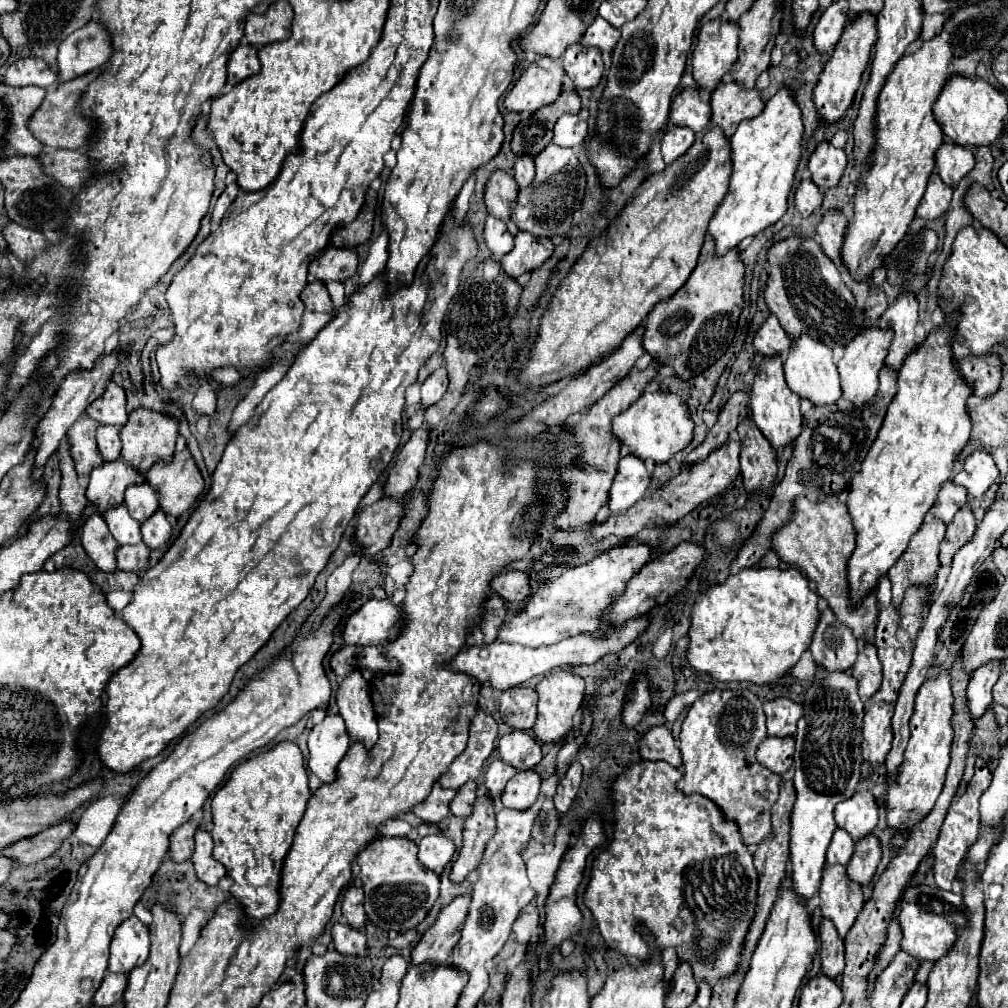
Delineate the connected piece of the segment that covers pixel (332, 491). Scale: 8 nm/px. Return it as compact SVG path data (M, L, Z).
M449 214L437 244L433 246L433 252L429 254L427 266L417 272L411 288L401 288L401 292L397 292L397 296L389 296L389 300L383 300L385 292L381 292L381 288L385 286L385 282L381 280L381 276L377 276L361 292L355 292L349 298L351 308L335 314L335 318L297 354L295 362L291 364L291 368L287 370L283 380L279 384L275 384L265 394L265 398L257 404L255 416L247 424L243 424L235 432L235 436L229 440L229 444L223 452L223 458L213 472L213 484L211 484L209 492L199 502L199 506L195 508L195 512L191 514L191 518L183 526L177 540L163 554L163 558L141 576L139 584L133 590L133 600L121 610L121 618L137 632L137 636L141 640L141 648L139 648L137 656L129 662L129 666L123 666L119 672L115 672L115 676L109 680L109 684L105 688L105 694L107 694L105 726L103 726L103 730L97 738L95 750L97 750L99 760L109 770L125 774L125 772L133 770L137 764L141 764L143 760L157 756L171 740L181 738L187 732L187 728L203 712L215 708L221 702L221 698L229 690L229 684L231 684L235 672L255 656L255 652L269 640L273 630L305 600L305 596L313 588L317 574L325 568L329 556L337 550L341 536L343 536L347 524L353 520L361 498L377 482L377 478L381 476L385 466L391 462L391 458L393 458L393 454L399 446L399 440L401 440L401 434L403 434L401 412L403 412L403 406L405 406L405 390L407 390L407 386L411 386L417 380L419 368L439 348L441 324L443 324L443 316L447 312L449 300L457 292L459 274L461 274L465 262L469 258L473 258L475 254L477 254L477 242L475 242L473 230L469 226L459 226L457 230L453 230L453 216Z

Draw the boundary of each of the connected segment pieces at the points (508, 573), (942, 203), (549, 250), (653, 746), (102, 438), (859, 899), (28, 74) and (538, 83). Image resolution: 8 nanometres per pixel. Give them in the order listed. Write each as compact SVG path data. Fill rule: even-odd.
M503 570L491 580L491 588L507 602L523 602L529 594L529 578L519 570Z
M931 174L927 182L927 190L917 206L917 216L923 220L935 220L943 216L945 210L949 208L951 194L953 190L947 184L943 184L943 180L937 174Z
M521 230L515 236L515 248L501 258L501 268L505 268L509 276L517 278L523 272L539 268L553 254L553 248L555 246L549 238L539 238Z
M651 726L639 740L639 754L643 760L665 760L671 766L681 766L679 748L667 726Z
M99 426L97 428L97 450L105 462L119 458L121 440L119 440L117 426Z
M827 864L823 872L819 898L823 916L833 920L839 936L845 938L865 904L861 886L847 876L843 864Z
M19 58L17 62L13 62L5 76L3 82L9 86L41 86L47 88L51 84L57 82L57 74L41 60L41 58Z
M539 58L521 74L513 90L505 96L505 108L519 114L533 114L539 108L553 104L561 94L563 74L561 60Z

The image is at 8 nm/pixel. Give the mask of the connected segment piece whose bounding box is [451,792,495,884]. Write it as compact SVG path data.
M479 792L473 804L473 814L463 822L463 848L451 870L451 880L455 884L463 882L463 878L471 870L475 870L475 866L481 860L481 852L485 850L485 844L489 842L493 832L495 832L495 804L487 794Z

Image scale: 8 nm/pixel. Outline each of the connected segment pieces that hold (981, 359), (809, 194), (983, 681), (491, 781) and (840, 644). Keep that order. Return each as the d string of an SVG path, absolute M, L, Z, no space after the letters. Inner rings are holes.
M993 354L955 358L955 366L961 372L965 384L973 388L973 396L985 398L999 388L1001 362Z
M803 180L799 184L799 188L795 190L795 210L799 210L801 216L811 216L823 202L823 196L819 192L819 188L811 182L811 180Z
M991 660L973 672L969 680L969 688L967 688L969 710L973 718L979 718L993 704L991 688L995 686L999 674L1001 674L999 660Z
M493 760L485 774L485 788L487 788L489 796L493 796L493 800L497 800L505 788L507 780L513 778L515 774L517 774L517 770L513 770L513 766L505 764L503 760Z
M829 608L821 614L809 650L815 664L823 666L827 672L849 670L855 664L859 652L853 632L845 628L845 624L841 624Z

